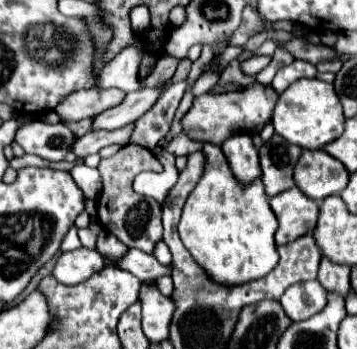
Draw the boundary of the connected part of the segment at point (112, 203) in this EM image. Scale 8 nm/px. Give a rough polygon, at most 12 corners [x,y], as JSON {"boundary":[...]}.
{"boundary":[[127,144],[101,160],[97,216],[125,246],[151,254],[159,202],[133,190],[161,172],[153,150]]}

